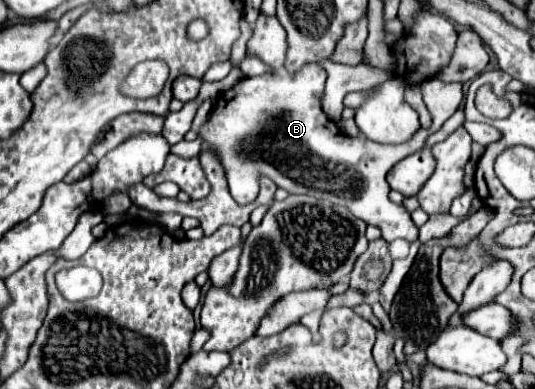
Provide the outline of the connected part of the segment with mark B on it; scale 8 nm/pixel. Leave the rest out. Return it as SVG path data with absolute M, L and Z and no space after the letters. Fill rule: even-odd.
M258 16L254 36L248 40L247 54L254 54L272 68L262 76L242 78L232 90L224 92L214 102L210 118L200 126L198 136L220 158L230 194L238 204L250 204L258 196L260 178L270 178L278 188L290 194L310 194L314 198L326 198L338 206L346 206L354 216L366 224L374 224L382 230L382 238L392 242L404 238L408 242L418 240L418 226L412 222L404 206L390 202L390 186L386 181L388 170L412 152L424 148L430 134L458 110L462 102L462 84L446 84L430 78L422 82L422 94L428 102L432 118L430 128L420 128L408 142L380 144L364 136L344 136L334 122L322 112L322 94L326 84L326 72L320 64L304 64L300 70L286 70L286 30L276 16Z

